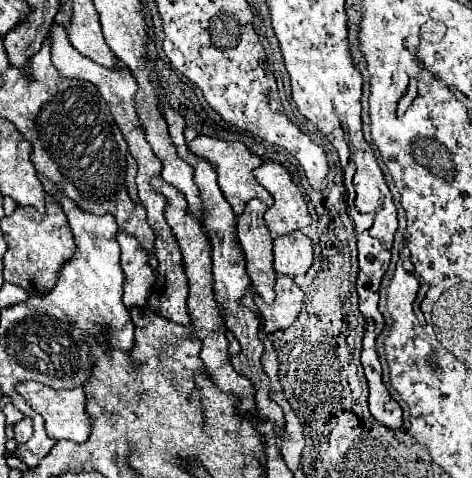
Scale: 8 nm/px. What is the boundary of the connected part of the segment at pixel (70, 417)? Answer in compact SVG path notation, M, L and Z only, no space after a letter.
M26 381L16 385L16 393L22 395L34 411L42 415L45 421L47 435L52 439L70 439L76 443L82 443L90 435L90 417L84 411L86 395L82 387L76 389L52 389L48 385Z

